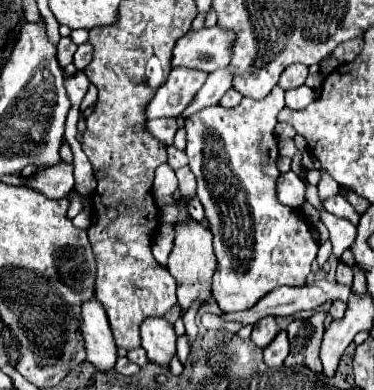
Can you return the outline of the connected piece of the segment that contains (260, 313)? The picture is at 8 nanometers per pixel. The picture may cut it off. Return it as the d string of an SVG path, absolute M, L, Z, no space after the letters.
M317 280L317 282L307 282L303 288L287 288L287 286L279 286L275 288L275 292L269 292L267 296L263 296L263 300L259 300L259 304L255 304L253 308L249 308L247 312L237 312L237 314L223 314L223 316L213 316L213 314L203 314L203 326L207 330L213 328L225 328L229 332L239 332L241 326L245 324L255 324L257 320L265 318L265 316L293 316L297 312L303 310L315 310L325 302L333 302L333 300L341 300L341 302L349 302L349 288L341 288L341 284L329 282L329 280Z

